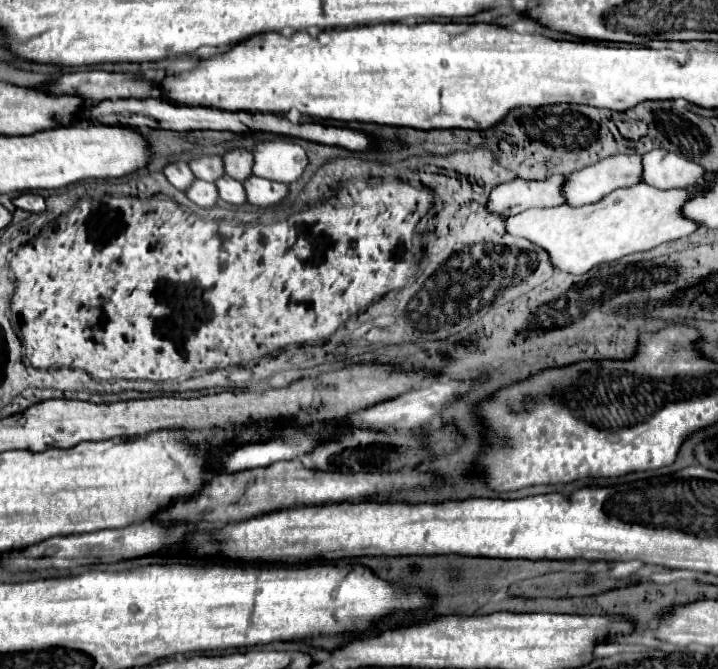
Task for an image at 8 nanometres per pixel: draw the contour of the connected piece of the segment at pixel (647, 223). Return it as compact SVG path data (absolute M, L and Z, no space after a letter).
M647 184L619 188L589 206L553 206L531 208L505 220L507 234L515 238L529 238L529 242L543 246L549 254L551 266L557 272L585 274L595 266L611 264L627 254L651 250L663 242L689 236L697 224L681 216L681 206L689 200L689 190L657 190Z

